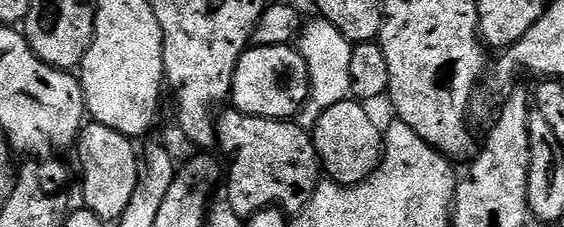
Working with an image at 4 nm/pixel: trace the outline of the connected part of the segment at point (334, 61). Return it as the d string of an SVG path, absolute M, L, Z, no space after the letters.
M315 17L315 20L304 22L298 36L297 49L305 57L305 65L311 78L311 95L307 105L300 109L297 122L299 127L308 133L314 132L317 121L333 105L344 102L351 95L349 81L349 57L352 43L337 30L328 19Z

